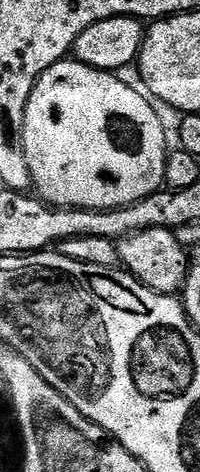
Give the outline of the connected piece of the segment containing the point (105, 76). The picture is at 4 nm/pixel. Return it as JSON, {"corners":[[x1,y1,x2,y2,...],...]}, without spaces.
{"corners":[[72,57,56,63,38,77,38,81,30,93,30,101,26,105,26,113,24,114,24,156,32,174,32,187,35,194,43,202,53,207,81,207,82,209,94,209,95,211,113,211,131,203,140,203,165,186,164,174,166,173,166,161,168,160,170,144,168,144,168,135,164,132,164,123,160,120,159,113,151,107,153,104,150,102,149,96,144,93,139,95,130,84,123,83,120,78,119,74,110,71,99,71,86,66,84,63,76,62,75,58]]}

